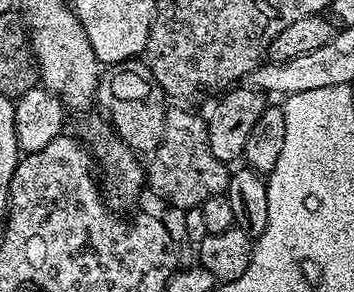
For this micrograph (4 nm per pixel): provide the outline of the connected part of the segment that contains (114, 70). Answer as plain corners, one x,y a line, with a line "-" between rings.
144,59
124,60
108,65
100,73
95,104
98,109
101,107
103,115
109,116
108,127
134,152
152,154
157,149
163,138
167,97
149,67
145,65

